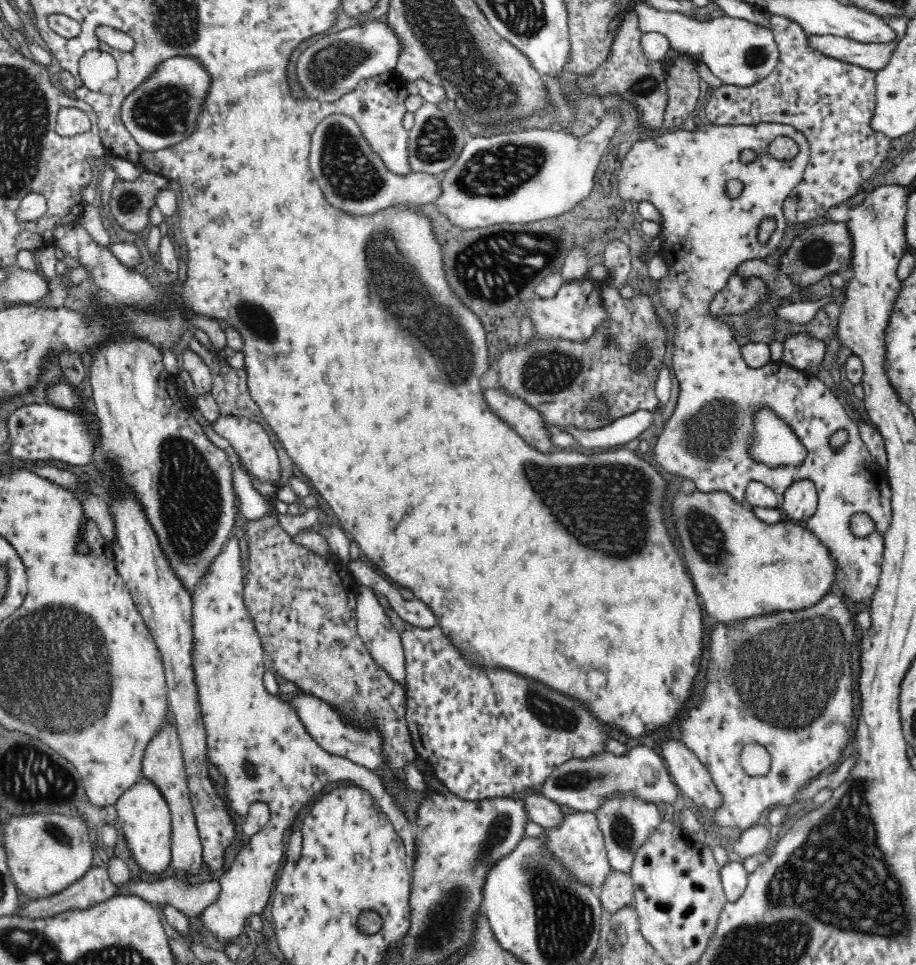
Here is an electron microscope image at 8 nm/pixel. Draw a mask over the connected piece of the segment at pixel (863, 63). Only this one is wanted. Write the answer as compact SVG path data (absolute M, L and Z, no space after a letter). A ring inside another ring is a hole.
M807 35L812 50L824 56L840 59L868 70L880 70L889 60L897 42L858 42L834 35Z

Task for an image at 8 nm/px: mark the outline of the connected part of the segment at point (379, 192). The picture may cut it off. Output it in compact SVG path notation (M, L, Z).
M343 114L323 118L314 129L309 152L309 166L330 205L349 215L369 215L394 205L427 205L442 195L441 178L411 172L398 175L388 170L361 133L358 123Z

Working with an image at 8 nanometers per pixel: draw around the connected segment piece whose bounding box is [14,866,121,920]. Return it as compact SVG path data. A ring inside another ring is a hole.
M96 866L88 870L80 880L68 885L67 889L62 889L61 893L56 893L46 898L34 899L28 905L20 907L14 916L19 916L19 918L32 918L33 920L34 918L50 918L50 916L60 914L60 912L64 912L65 910L85 909L89 906L94 906L120 893L121 890L116 888L116 885L110 880L109 872L103 867Z

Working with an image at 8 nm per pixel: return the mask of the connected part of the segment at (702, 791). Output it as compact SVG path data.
M666 738L660 744L660 754L676 787L688 798L692 798L695 805L704 805L709 811L721 805L721 794L714 785L708 769L693 750L682 741Z

